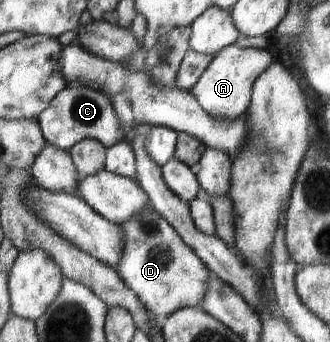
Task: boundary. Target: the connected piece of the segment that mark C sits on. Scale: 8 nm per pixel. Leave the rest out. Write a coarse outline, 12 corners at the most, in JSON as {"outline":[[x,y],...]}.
{"outline":[[68,84],[40,115],[47,143],[124,139],[110,96]]}

